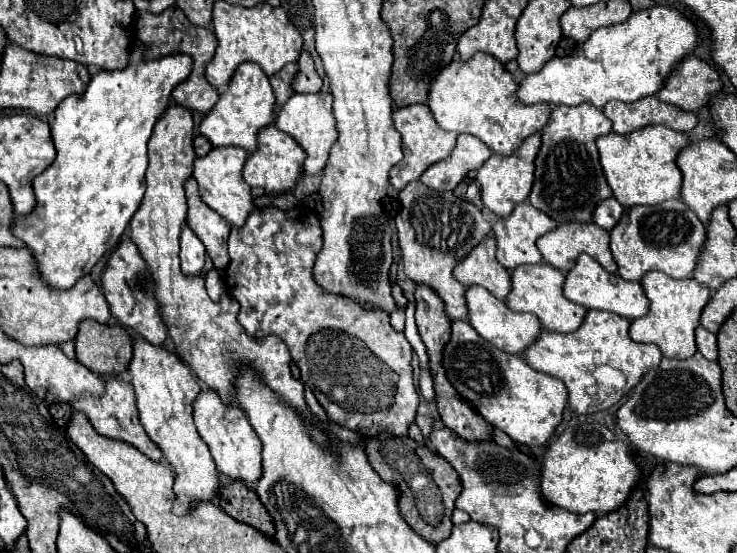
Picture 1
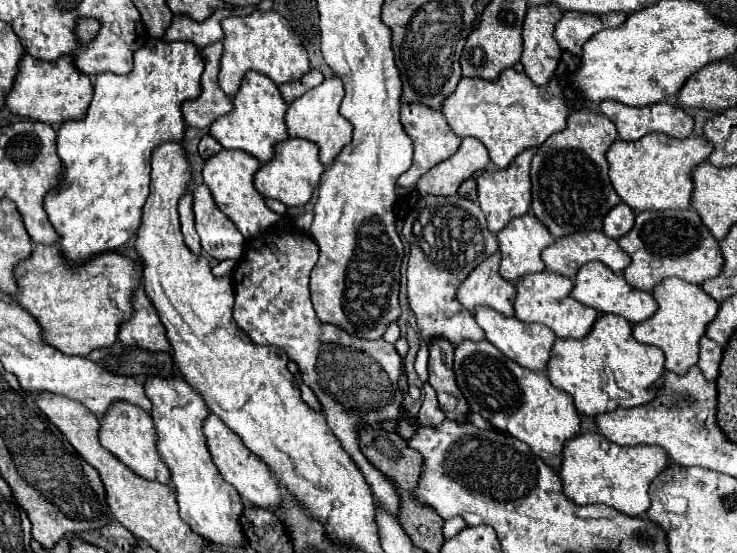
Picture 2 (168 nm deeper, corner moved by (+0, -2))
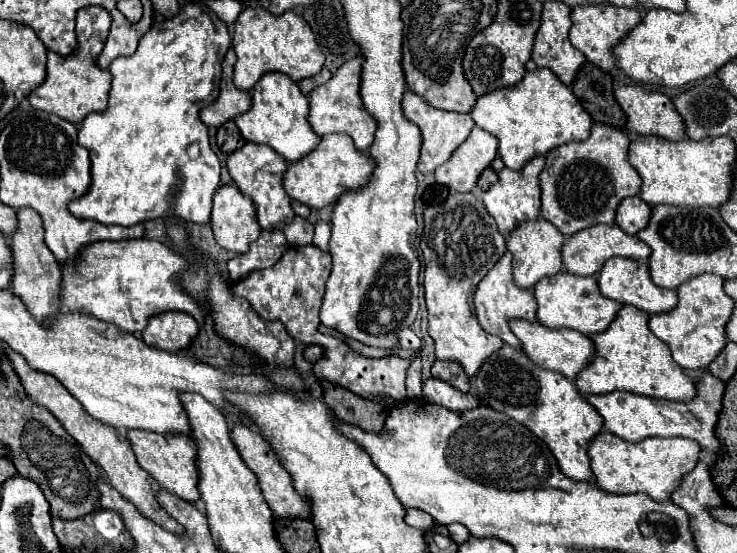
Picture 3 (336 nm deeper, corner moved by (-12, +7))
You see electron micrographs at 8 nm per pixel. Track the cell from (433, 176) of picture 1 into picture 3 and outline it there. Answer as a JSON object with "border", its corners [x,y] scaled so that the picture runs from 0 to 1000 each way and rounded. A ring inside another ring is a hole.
{"border":[[[643,228],[638,246],[632,250],[632,257],[624,268],[619,268],[613,286],[592,304],[592,311],[589,311],[592,329],[600,333],[600,336],[608,336],[613,347],[640,347],[646,329],[649,329],[649,318],[654,315],[654,307],[673,286],[673,278],[676,278],[673,271],[676,271],[676,253],[668,242],[657,239],[654,231]]]}

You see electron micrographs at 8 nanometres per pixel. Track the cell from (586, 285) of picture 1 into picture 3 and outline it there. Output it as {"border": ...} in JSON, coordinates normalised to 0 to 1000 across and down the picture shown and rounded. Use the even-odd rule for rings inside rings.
{"border":[[[828,467],[811,495],[811,517],[822,539],[830,539],[830,542],[844,546],[844,550],[858,550],[858,553],[863,553],[879,568],[909,564],[920,550],[920,528],[917,524],[901,524],[885,510],[882,488],[879,488],[879,470]]]}

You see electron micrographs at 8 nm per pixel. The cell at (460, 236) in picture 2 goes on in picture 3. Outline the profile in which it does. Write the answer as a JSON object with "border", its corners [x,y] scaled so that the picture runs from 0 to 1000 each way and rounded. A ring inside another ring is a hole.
{"border":[[[611,351],[597,373],[583,373],[575,383],[575,423],[570,448],[575,456],[575,535],[581,557],[581,604],[592,618],[592,647],[619,655],[643,684],[651,662],[684,618],[676,608],[659,604],[646,575],[643,539],[646,517],[673,470],[687,456],[687,438],[676,423],[670,394],[657,380],[657,369],[640,351]]]}

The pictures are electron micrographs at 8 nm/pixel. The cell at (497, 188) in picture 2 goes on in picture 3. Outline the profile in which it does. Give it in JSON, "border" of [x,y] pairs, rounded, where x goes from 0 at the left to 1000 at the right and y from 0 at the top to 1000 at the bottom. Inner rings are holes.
{"border":[[[727,282],[719,289],[706,311],[697,311],[692,304],[684,304],[676,311],[676,329],[665,336],[665,344],[657,351],[654,365],[662,387],[673,398],[676,416],[681,427],[689,427],[706,401],[711,398],[727,398],[733,391],[733,333],[730,333],[730,315],[738,307],[738,282]]]}

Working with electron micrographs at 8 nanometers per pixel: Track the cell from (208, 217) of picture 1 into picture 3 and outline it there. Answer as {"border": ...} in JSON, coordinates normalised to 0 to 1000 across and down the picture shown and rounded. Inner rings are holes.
{"border":[[[301,336],[293,344],[285,405],[293,438],[320,459],[336,456],[355,416],[345,365],[320,336]]]}

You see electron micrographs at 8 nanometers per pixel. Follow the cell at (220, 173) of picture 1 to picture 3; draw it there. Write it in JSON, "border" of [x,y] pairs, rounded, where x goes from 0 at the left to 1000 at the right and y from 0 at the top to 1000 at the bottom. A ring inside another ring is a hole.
{"border":[[[334,257],[326,271],[320,271],[318,278],[309,282],[309,311],[318,322],[326,347],[347,369],[350,401],[358,416],[383,412],[385,405],[396,401],[396,394],[399,394],[399,380],[393,373],[393,354],[383,340],[388,300],[391,300],[391,293],[385,286],[380,286],[380,278],[374,278],[366,264],[355,264],[355,260],[345,260],[345,257]]]}

